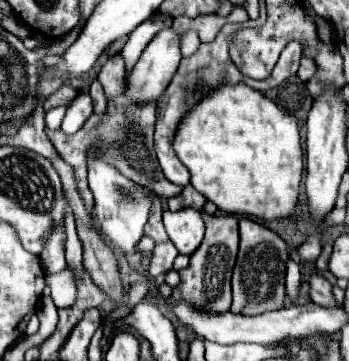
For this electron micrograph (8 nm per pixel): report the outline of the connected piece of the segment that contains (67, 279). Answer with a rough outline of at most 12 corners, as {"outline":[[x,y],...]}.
{"outline":[[71,270],[47,276],[53,302],[73,306],[75,280]]}

